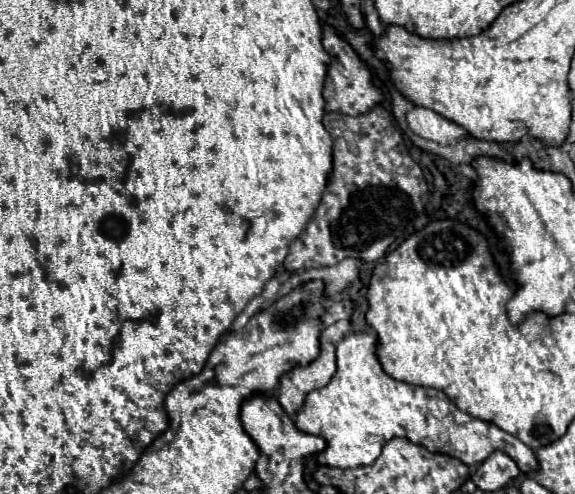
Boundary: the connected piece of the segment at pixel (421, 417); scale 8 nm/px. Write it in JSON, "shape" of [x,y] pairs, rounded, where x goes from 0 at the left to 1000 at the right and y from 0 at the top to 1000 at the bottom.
{"shape":[[[645,672],[603,676],[586,696],[586,753],[583,753],[579,769],[569,781],[562,781],[558,789],[544,789],[544,794],[534,798],[530,822],[517,838],[513,858],[517,858],[517,866],[523,874],[537,874],[537,879],[565,887],[569,907],[558,919],[551,919],[551,935],[565,939],[565,943],[621,947],[621,943],[649,939],[659,927],[659,919],[663,919],[666,899],[673,891],[694,883],[694,887],[715,891],[718,899],[739,903],[743,911],[750,911],[757,919],[774,919],[774,923],[784,923],[784,927],[795,927],[795,931],[802,931],[812,943],[837,939],[854,915],[871,911],[871,915],[885,919],[910,955],[934,951],[934,927],[930,927],[927,911],[920,903],[913,903],[903,887],[896,887],[892,879],[864,866],[861,858],[833,850],[833,846],[823,846],[819,838],[809,838],[809,834],[795,830],[791,822],[784,822],[781,838],[770,850],[757,846],[746,834],[746,826],[743,826],[743,818],[746,818],[746,810],[753,802],[760,802],[760,789],[753,789],[753,785],[732,785],[732,781],[715,781],[708,773],[694,773],[694,769],[680,765],[663,745],[663,733],[656,725],[656,680],[652,676],[645,676]]]}

